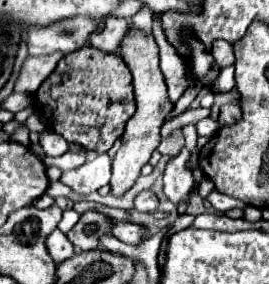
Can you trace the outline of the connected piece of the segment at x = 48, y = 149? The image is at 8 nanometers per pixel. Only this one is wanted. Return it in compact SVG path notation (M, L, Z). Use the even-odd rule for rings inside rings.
M43 131L39 143L41 143L45 155L49 155L49 157L59 157L69 151L69 143L55 131Z

